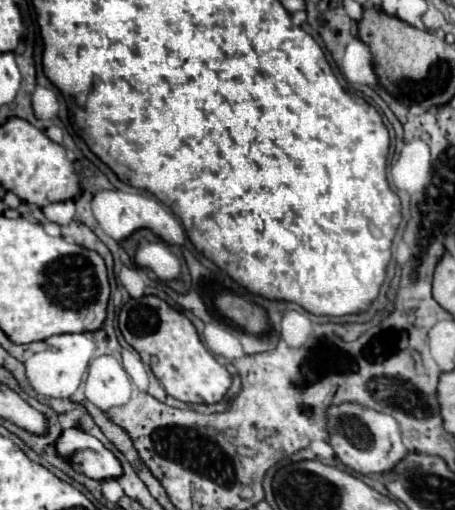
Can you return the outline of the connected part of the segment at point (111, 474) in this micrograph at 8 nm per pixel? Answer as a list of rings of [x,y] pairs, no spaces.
[[[80,428],[62,430],[56,440],[56,450],[64,460],[70,462],[76,472],[92,480],[116,478],[122,472],[122,466],[116,456],[106,450],[100,440],[82,432]]]

